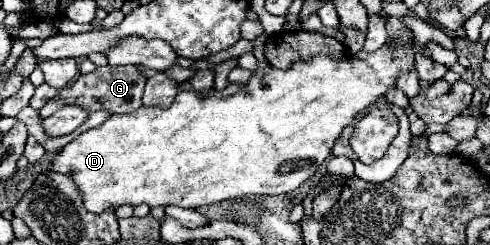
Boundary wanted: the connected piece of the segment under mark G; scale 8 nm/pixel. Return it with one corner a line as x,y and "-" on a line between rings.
108,64
104,68
96,68
94,72
90,72
86,76
80,76
78,80
74,80
74,84
58,90
56,98
46,102
46,106
40,110
40,118
48,118
58,108
68,106
68,104
86,106
88,112
108,110
110,114
126,114
126,112
138,110
142,106
144,84
146,84
146,76
138,70
138,66
110,66

